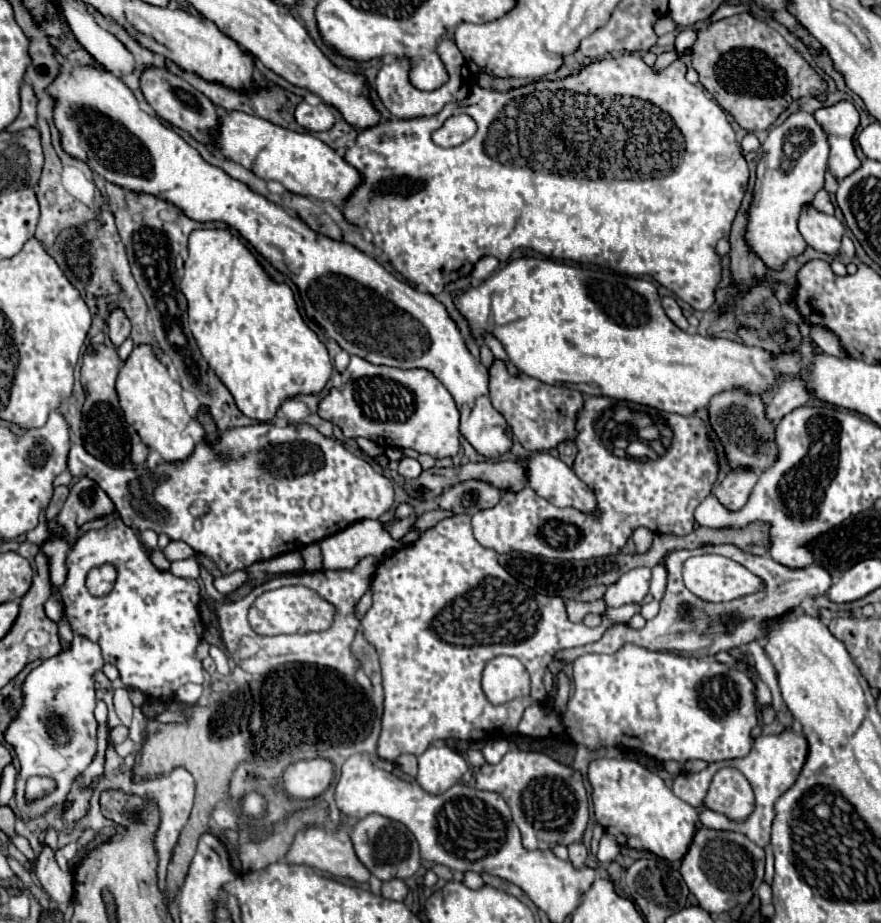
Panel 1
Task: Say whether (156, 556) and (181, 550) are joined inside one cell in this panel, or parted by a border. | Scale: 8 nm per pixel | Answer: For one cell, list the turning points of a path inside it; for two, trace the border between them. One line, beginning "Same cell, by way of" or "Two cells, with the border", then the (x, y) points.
Two cells, with the border (163, 550), (164, 555), (166, 555), (168, 561), (171, 562)

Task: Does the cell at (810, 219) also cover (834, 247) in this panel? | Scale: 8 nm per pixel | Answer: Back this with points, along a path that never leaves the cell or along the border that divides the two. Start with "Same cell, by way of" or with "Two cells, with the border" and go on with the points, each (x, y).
Same cell, by way of (827, 243)

